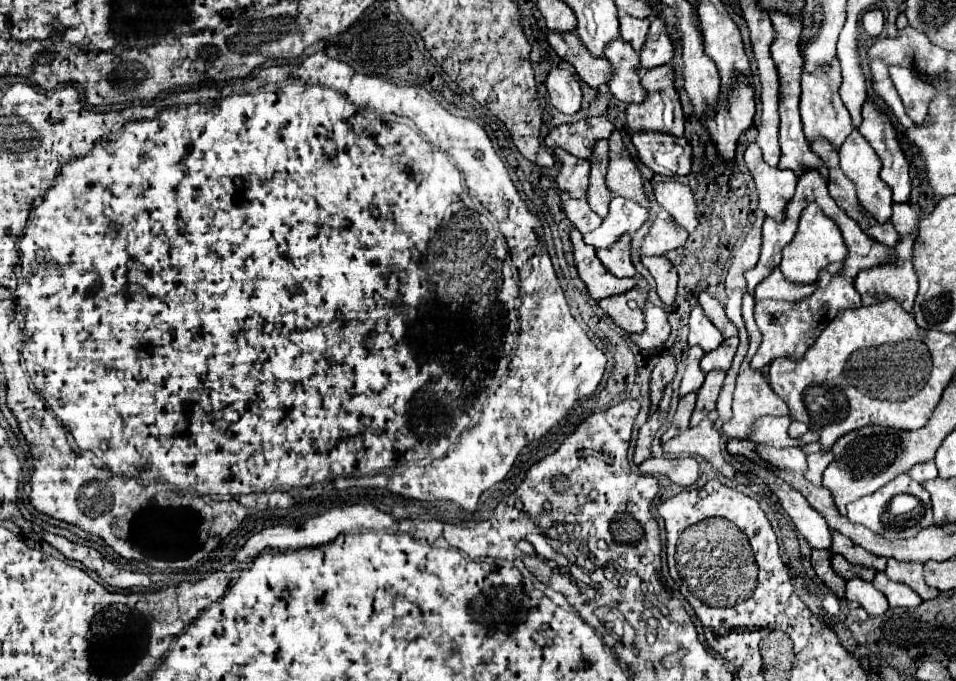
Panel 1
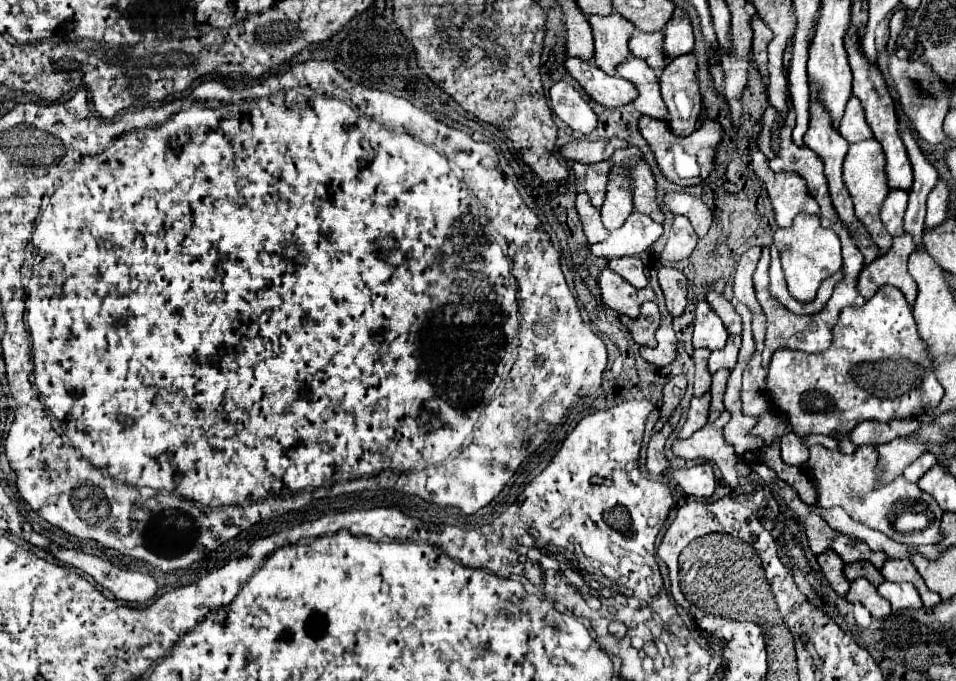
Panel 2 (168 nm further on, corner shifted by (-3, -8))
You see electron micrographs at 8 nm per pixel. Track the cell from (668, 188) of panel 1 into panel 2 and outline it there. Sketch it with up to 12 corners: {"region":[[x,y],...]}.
{"region":[[666,193],[664,205],[688,217],[698,237],[708,233],[712,211],[688,193]]}

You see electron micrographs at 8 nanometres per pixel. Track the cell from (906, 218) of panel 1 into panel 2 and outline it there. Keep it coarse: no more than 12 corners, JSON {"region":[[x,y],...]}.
{"region":[[892,189],[880,207],[892,237],[904,235],[908,193]]}

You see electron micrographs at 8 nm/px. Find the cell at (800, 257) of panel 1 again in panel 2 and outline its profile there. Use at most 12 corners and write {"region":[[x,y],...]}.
{"region":[[800,213],[774,233],[800,303],[842,269],[840,239]]}

